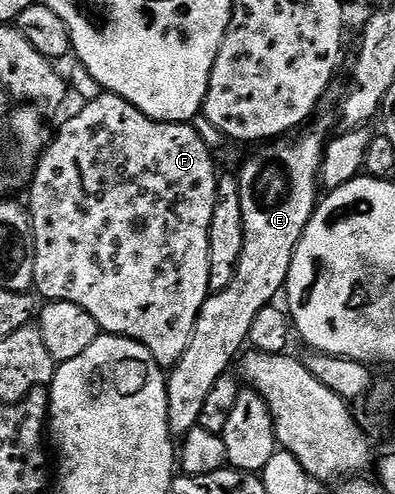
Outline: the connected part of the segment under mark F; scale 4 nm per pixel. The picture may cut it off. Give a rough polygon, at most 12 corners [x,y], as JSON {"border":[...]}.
{"border":[[98,93],[27,209],[42,299],[163,368],[211,293],[196,125]]}

